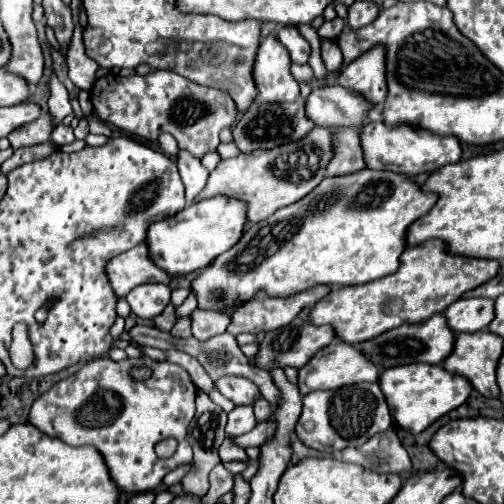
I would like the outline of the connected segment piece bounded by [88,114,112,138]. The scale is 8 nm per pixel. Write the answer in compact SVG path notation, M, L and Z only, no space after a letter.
M90 115L88 117L89 121L89 132L92 134L101 134L108 136L112 135L111 127L108 124L104 124L101 120L98 120L98 117L95 115Z

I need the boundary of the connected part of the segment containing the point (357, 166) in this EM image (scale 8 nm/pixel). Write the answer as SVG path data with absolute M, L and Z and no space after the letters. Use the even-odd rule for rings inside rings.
M336 128L336 158L328 164L328 176L346 176L366 168L360 138L354 128Z

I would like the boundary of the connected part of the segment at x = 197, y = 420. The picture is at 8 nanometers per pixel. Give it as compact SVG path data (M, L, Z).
M198 392L196 396L196 416L190 422L188 428L188 442L194 450L194 464L192 470L186 474L186 478L182 480L184 484L184 492L196 494L196 496L204 496L208 492L208 472L220 462L220 456L216 454L220 442L224 440L224 426L226 426L226 414L222 412L220 406L216 406L204 392Z

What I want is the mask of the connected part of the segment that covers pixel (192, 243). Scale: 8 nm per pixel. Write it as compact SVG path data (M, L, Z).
M218 194L204 198L198 204L192 202L172 218L154 222L148 230L148 246L156 266L168 270L172 276L190 274L206 268L216 256L230 250L242 236L246 224L246 204L238 198Z

